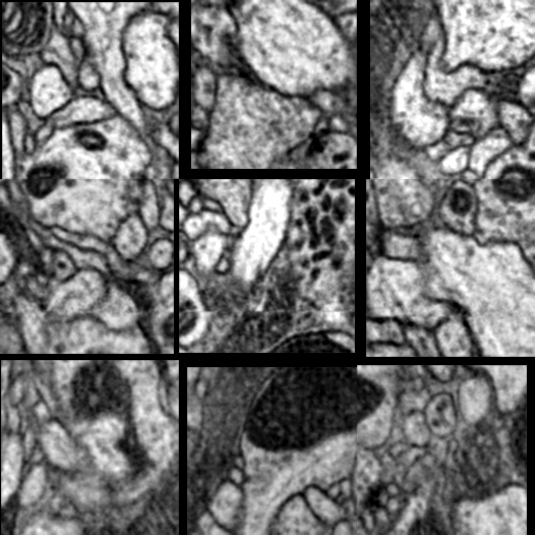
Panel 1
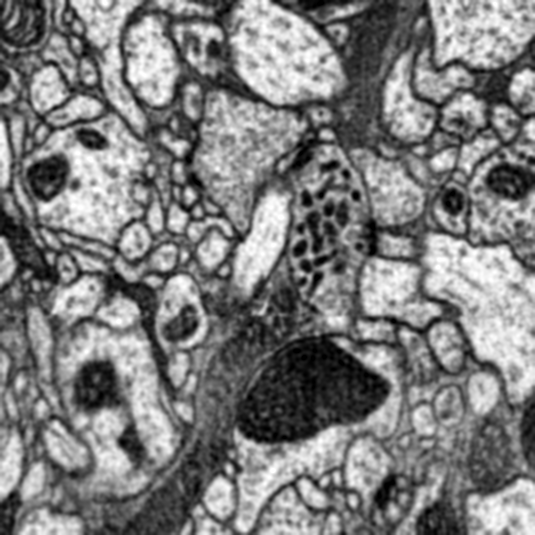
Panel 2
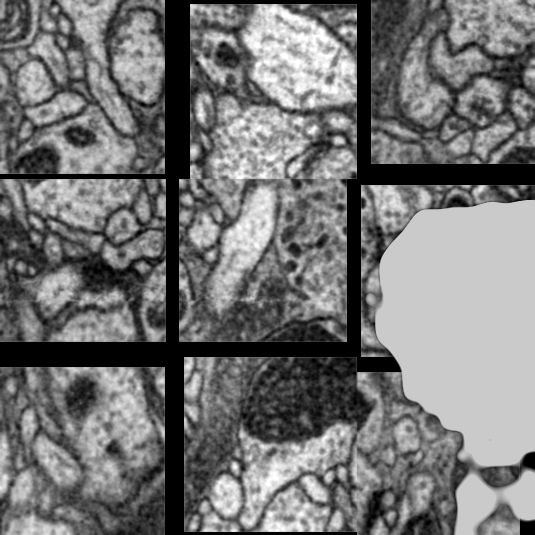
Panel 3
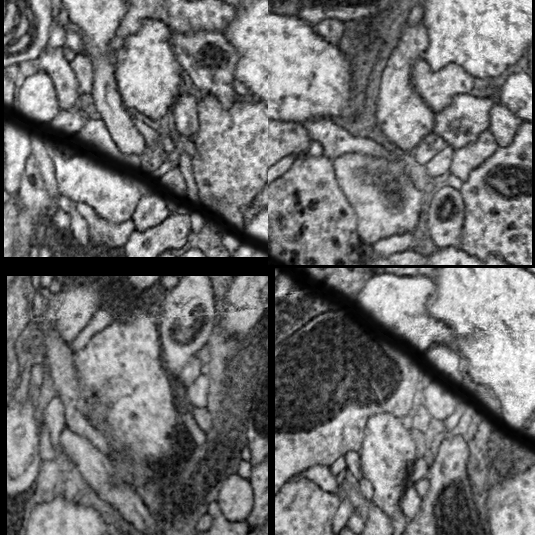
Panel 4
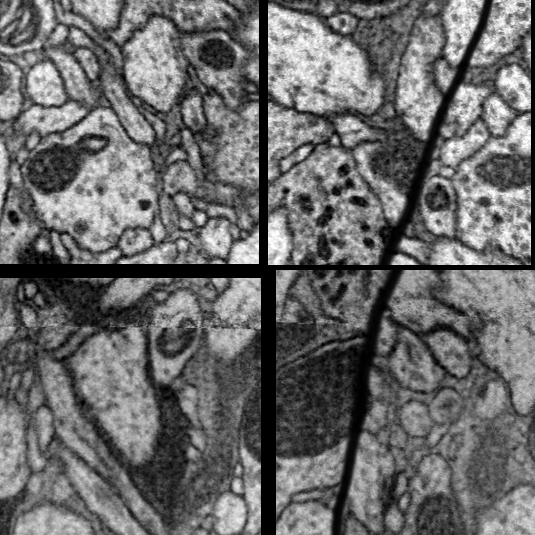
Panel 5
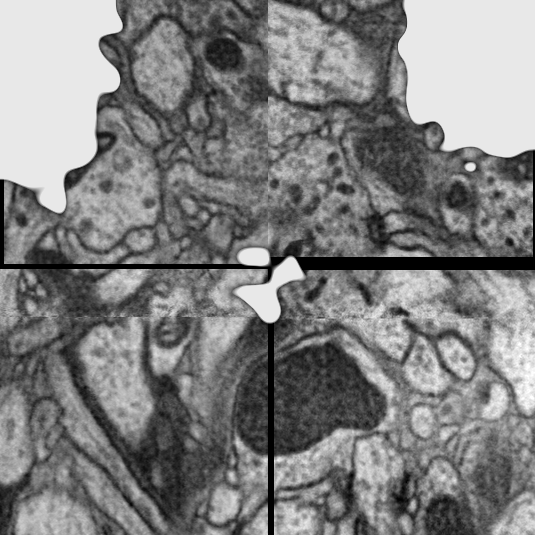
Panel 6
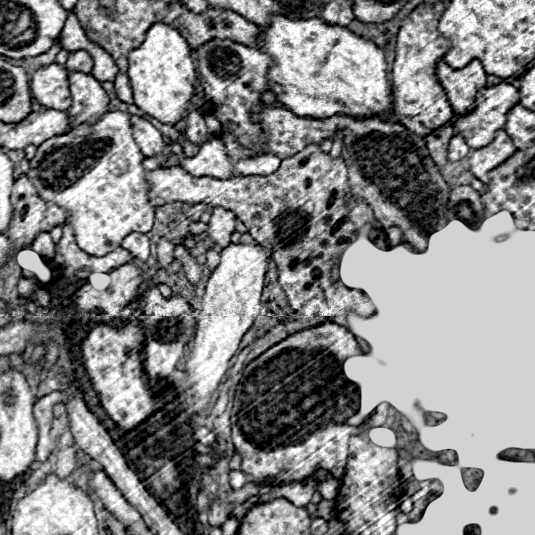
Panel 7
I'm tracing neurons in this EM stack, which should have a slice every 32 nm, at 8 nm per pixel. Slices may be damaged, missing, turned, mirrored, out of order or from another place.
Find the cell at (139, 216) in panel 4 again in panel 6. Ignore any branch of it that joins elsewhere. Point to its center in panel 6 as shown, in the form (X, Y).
(140, 240)

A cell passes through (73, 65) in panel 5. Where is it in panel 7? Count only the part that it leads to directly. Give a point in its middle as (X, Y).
(89, 100)

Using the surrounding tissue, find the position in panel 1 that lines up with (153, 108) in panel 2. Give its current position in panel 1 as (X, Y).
(154, 110)

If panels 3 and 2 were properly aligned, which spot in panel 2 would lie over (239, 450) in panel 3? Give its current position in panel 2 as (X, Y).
(234, 453)

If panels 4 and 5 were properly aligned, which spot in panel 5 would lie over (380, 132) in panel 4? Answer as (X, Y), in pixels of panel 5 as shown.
(399, 125)

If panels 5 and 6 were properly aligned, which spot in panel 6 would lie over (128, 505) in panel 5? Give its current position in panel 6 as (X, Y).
(127, 494)

